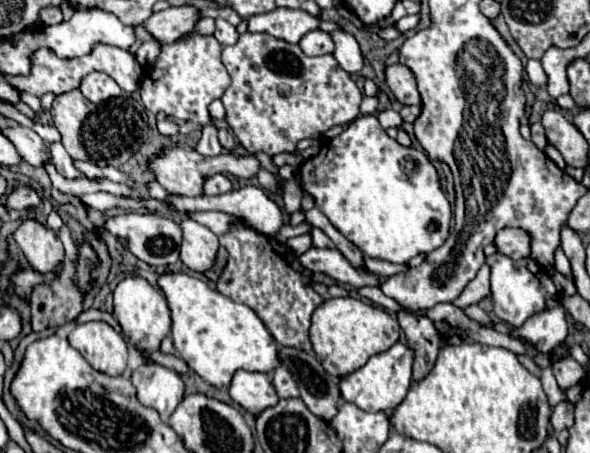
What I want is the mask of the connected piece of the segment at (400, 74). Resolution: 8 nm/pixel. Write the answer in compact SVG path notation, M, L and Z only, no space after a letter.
M393 64L385 68L385 82L389 86L389 90L393 92L393 96L397 98L397 102L401 104L415 104L421 106L421 98L417 92L417 84L415 78L411 74L411 70L403 64Z

